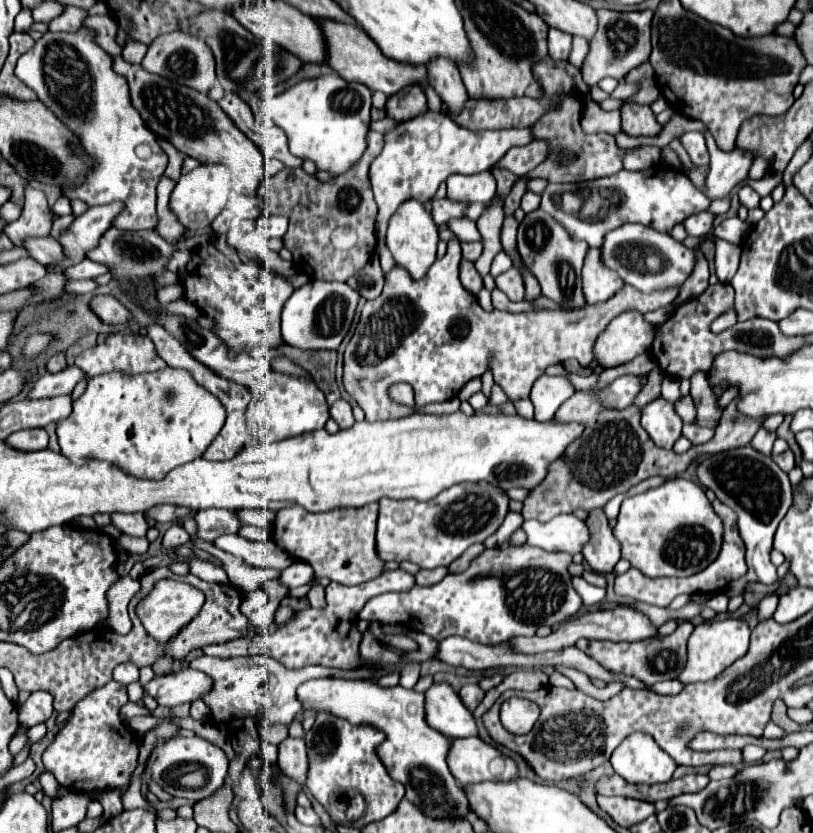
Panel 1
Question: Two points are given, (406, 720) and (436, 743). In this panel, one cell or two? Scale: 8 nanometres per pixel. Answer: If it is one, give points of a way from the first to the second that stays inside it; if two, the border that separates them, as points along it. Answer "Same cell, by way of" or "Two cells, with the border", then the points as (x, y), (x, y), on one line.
Same cell, by way of (435, 739)

